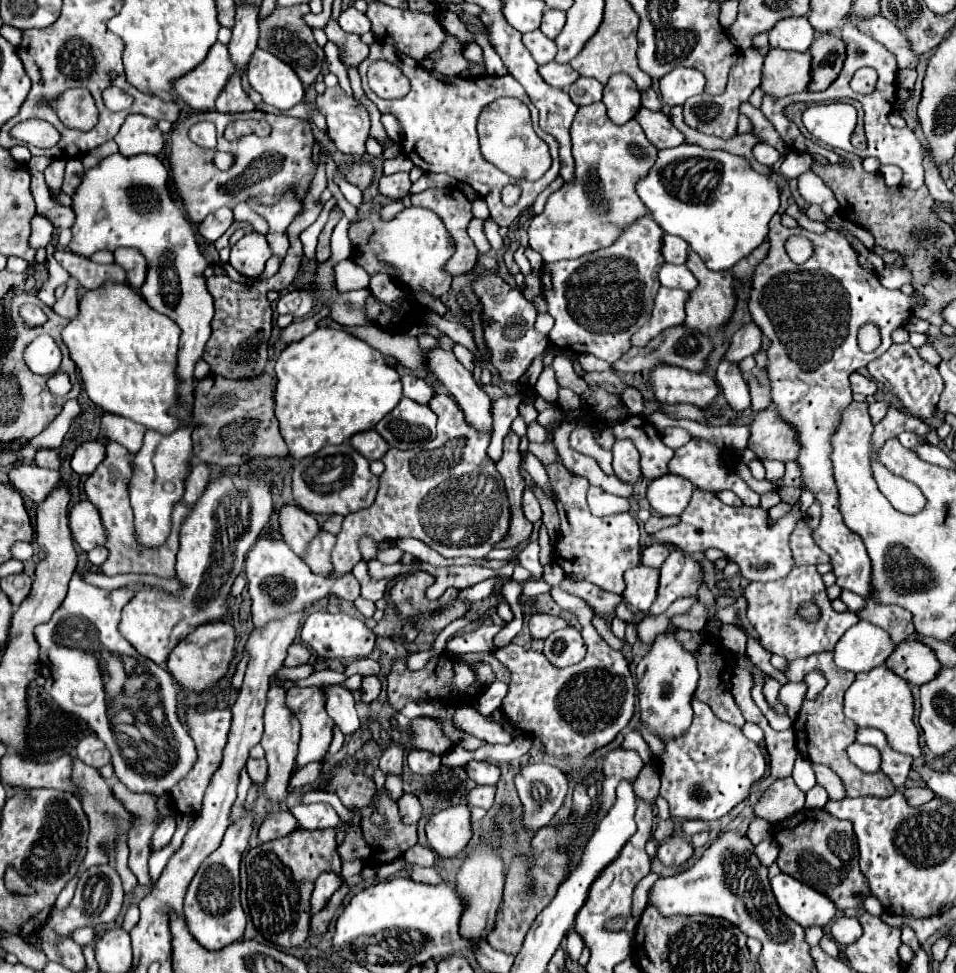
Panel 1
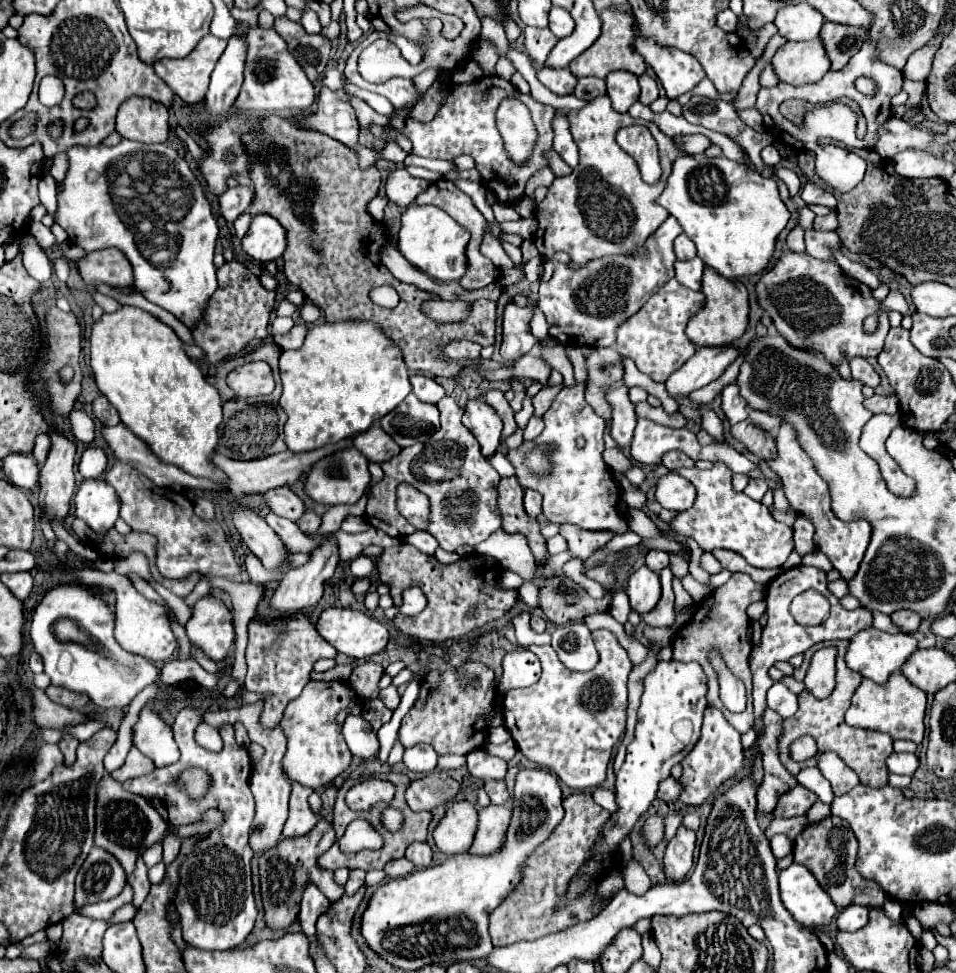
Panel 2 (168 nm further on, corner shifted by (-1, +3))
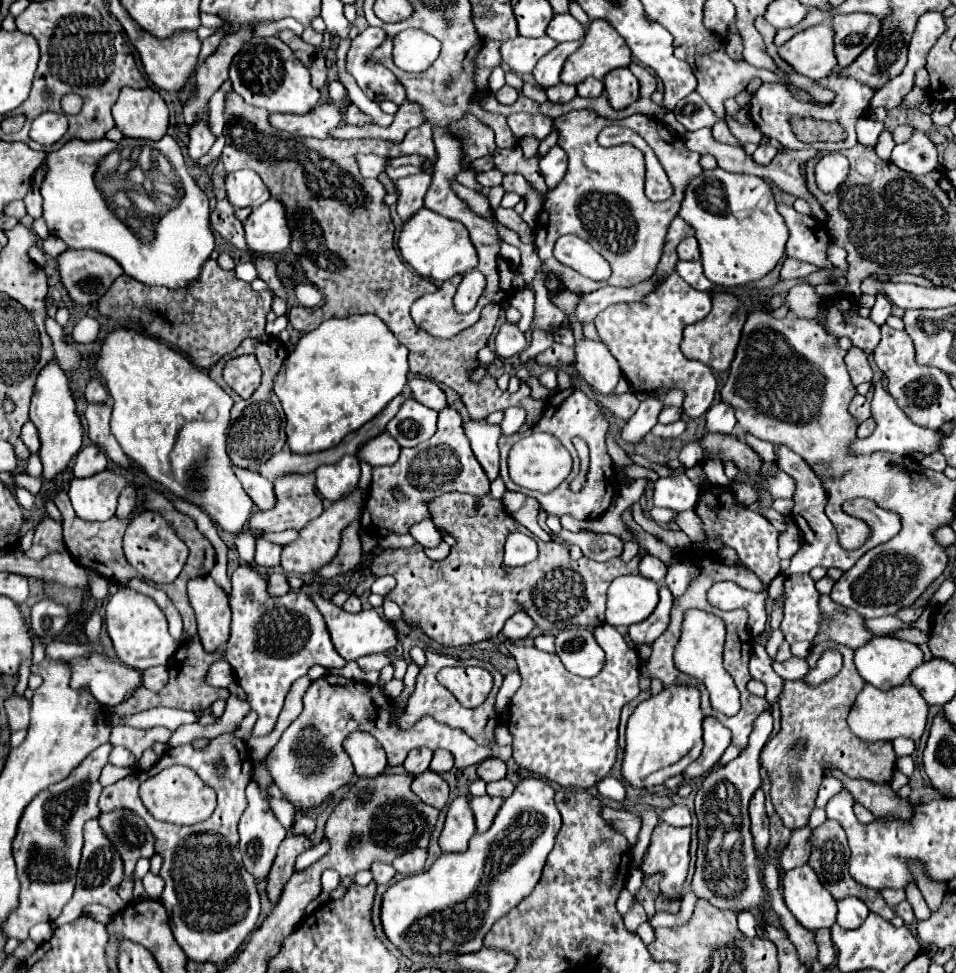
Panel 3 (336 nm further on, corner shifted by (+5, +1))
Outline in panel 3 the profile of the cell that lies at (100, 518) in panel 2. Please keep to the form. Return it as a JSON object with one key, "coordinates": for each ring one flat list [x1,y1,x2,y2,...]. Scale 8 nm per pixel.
{"coordinates":[[104,470,88,478,74,478,68,496,80,518,86,522,104,522,114,516,118,496,126,486,134,486,134,482,118,472]]}

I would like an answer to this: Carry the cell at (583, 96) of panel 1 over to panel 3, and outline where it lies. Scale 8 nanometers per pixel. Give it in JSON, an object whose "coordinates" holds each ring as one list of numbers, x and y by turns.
{"coordinates":[[586,78,576,88,578,88,578,96,582,98,598,98,604,92,602,80,596,80,596,78]]}

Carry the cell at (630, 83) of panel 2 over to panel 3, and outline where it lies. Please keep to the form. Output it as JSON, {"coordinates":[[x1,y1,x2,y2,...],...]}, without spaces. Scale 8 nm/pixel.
{"coordinates":[[628,68,612,70,602,82,606,86,608,102,614,110,624,110,638,100,638,80]]}

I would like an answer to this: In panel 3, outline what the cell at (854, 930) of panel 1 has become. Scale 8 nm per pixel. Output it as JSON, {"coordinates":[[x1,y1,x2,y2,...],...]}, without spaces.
{"coordinates":[[844,898,838,902,838,924,842,928,858,928,868,916,868,908,858,898]]}

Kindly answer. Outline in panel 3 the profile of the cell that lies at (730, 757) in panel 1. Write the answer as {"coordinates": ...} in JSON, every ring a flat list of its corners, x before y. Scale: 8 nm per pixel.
{"coordinates":[[714,716,704,718,702,730,704,730,704,748,702,748,702,754,696,758,696,762,692,762,682,772,682,776,686,780,708,774,718,764,724,750,730,746,730,730,726,726,722,726]]}

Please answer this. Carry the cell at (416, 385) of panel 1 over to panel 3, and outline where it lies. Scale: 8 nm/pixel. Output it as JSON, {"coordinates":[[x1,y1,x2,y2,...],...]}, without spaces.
{"coordinates":[[410,378,408,380,408,390,410,390,414,400,418,400,420,404,424,404,424,406,436,410,436,412,446,406,446,396,444,396,442,388,432,380]]}

